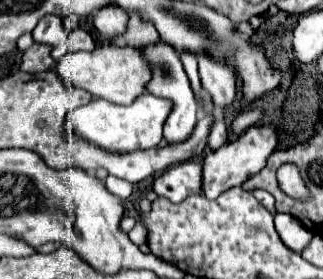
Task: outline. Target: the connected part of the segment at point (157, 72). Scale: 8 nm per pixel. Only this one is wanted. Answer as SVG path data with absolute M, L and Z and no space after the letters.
M156 42L156 44L146 44L146 46L140 46L138 48L140 54L144 56L144 60L150 64L152 68L152 78L150 78L150 84L146 84L146 90L158 98L168 98L172 100L174 108L170 112L170 116L166 118L166 124L164 124L164 138L174 144L174 142L182 142L190 136L190 132L194 130L196 126L196 98L192 94L192 88L190 88L190 80L182 68L182 62L180 62L180 56L178 56L178 50L170 48L170 44L166 42Z

